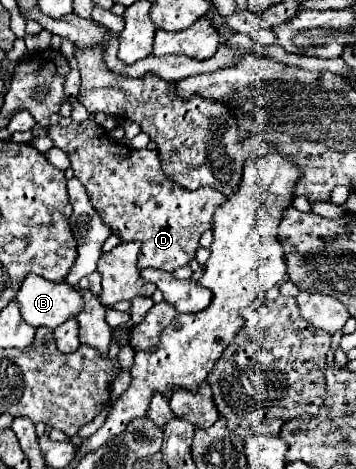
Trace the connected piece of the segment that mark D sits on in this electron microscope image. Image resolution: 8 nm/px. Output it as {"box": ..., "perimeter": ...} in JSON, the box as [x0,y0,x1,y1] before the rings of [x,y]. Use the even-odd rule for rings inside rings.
{"box":[48,119,226,271],"perimeter":[[[92,119],[72,123],[66,129],[48,127],[48,135],[54,141],[54,147],[68,153],[74,177],[86,187],[90,203],[104,223],[108,223],[122,241],[142,243],[136,263],[138,269],[156,267],[174,271],[194,259],[200,235],[206,229],[212,229],[212,215],[226,201],[224,195],[212,187],[200,187],[196,191],[180,187],[162,171],[158,151],[132,149],[112,141]]]}

